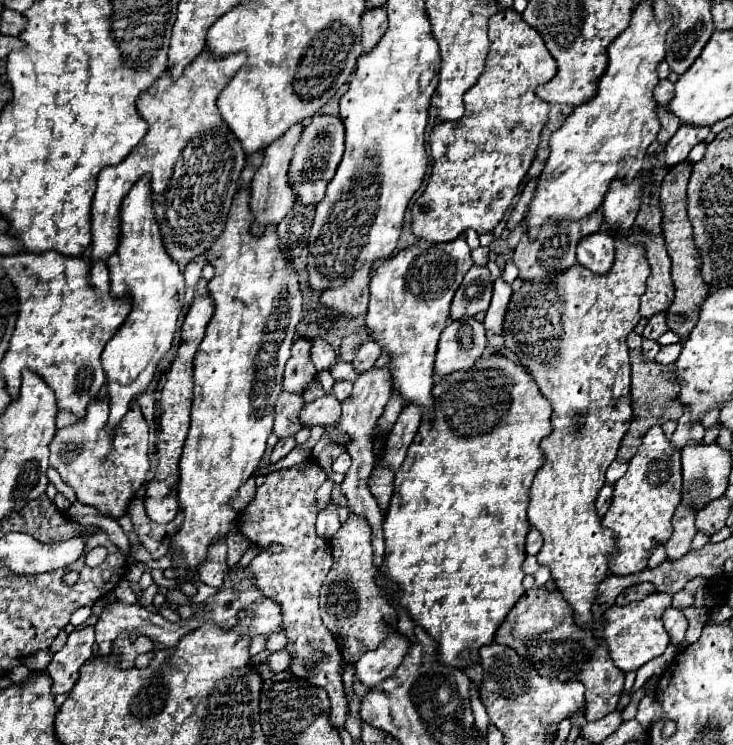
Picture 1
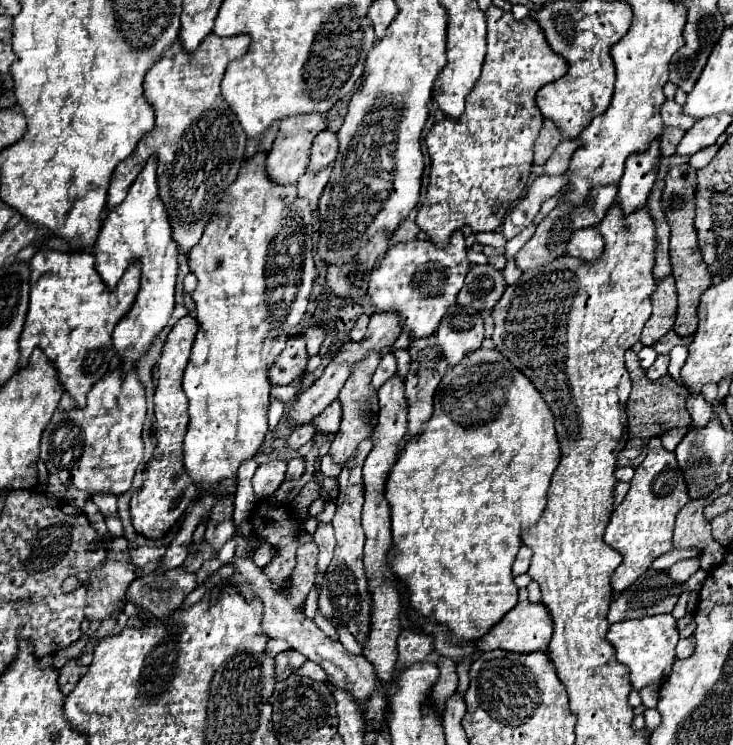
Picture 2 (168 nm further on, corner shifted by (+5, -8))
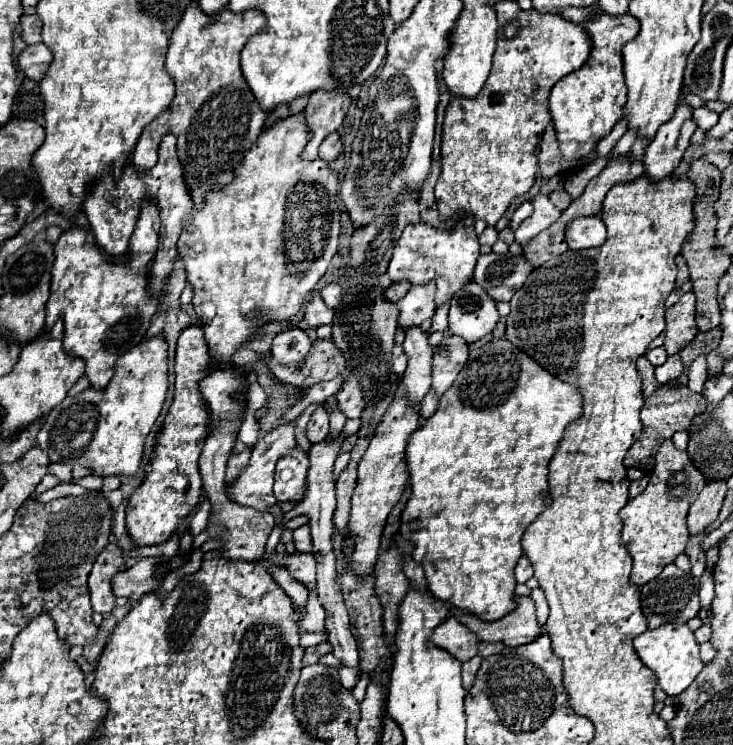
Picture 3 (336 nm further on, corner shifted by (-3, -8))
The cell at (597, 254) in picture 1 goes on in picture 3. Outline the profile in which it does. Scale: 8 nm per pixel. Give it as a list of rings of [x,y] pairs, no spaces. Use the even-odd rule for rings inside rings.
[[[597,215],[577,217],[565,227],[565,239],[569,249],[599,247],[605,243],[605,225]]]

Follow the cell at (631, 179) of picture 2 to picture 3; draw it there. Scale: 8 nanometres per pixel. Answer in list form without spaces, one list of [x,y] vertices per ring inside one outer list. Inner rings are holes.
[[[681,101],[673,117],[661,125],[655,139],[645,149],[645,175],[653,181],[659,181],[673,173],[681,163],[695,129],[697,125],[693,121],[693,107],[687,101]]]

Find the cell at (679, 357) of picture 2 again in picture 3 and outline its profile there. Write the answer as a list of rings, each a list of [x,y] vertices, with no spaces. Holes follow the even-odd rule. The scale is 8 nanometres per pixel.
[[[699,355],[689,369],[689,389],[695,393],[701,393],[705,381],[707,381],[707,359]]]

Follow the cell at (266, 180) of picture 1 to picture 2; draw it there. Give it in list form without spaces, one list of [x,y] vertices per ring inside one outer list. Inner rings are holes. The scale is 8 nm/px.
[[[305,113],[301,117],[287,117],[281,121],[279,133],[275,137],[273,149],[269,151],[265,159],[265,173],[273,183],[279,183],[281,187],[293,187],[297,185],[299,177],[305,173],[305,165],[309,161],[309,145],[313,137],[325,129],[325,115],[323,113]]]

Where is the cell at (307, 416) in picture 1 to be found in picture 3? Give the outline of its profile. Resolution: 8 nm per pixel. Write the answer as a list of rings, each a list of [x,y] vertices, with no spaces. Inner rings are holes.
[[[355,375],[347,377],[341,391],[337,393],[337,401],[339,401],[339,407],[343,409],[343,413],[347,415],[347,419],[361,417],[361,413],[365,409],[365,393]]]

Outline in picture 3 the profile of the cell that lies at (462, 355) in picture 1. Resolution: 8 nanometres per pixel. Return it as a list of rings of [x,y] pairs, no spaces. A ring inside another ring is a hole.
[[[469,283],[457,291],[449,309],[449,331],[475,343],[493,331],[499,321],[495,301],[477,283]]]

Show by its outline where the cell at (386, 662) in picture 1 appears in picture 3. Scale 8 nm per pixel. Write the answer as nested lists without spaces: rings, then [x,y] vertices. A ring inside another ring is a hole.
[[[449,617],[443,625],[435,629],[433,643],[465,663],[477,655],[479,639],[469,627],[459,623],[455,617]]]

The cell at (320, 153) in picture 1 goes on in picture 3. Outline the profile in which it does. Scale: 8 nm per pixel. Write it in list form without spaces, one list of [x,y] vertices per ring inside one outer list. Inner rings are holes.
[[[331,133],[321,145],[319,145],[319,157],[325,161],[335,161],[341,153],[341,137],[339,133]]]

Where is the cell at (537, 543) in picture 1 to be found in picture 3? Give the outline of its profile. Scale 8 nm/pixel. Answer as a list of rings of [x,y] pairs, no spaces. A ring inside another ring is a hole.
[[[521,557],[517,567],[515,567],[515,581],[517,583],[525,583],[529,577],[533,577],[533,567],[531,567],[527,557]]]

